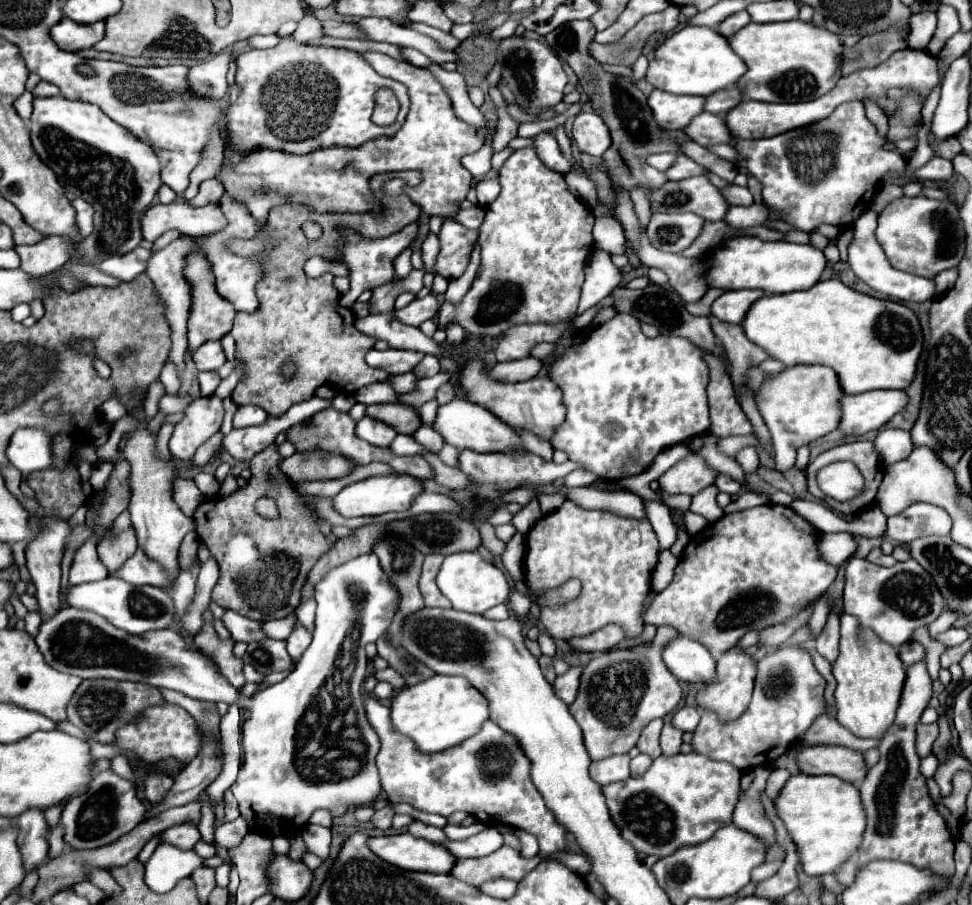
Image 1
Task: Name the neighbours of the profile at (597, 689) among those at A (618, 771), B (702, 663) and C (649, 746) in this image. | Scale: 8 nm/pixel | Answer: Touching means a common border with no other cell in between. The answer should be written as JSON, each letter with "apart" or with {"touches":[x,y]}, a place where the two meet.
{"A":{"touches":[608,756]},"B":{"touches":[663,659]},"C":{"touches":[646,726]}}

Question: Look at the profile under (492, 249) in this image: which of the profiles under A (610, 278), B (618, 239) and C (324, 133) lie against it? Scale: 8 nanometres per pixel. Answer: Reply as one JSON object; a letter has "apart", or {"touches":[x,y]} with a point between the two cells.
{"A":{"touches":[583,281]},"B":{"touches":[592,233]},"C":"apart"}

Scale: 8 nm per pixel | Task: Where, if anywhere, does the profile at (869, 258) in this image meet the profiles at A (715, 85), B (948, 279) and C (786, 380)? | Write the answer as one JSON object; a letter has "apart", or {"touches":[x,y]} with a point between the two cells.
{"A":"apart","B":{"touches":[936,287]},"C":"apart"}

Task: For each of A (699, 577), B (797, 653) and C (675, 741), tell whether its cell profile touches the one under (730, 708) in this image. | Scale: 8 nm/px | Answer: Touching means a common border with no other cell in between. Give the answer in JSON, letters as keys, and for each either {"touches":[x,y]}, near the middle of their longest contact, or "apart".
{"A":{"touches":[725,651]},"B":{"touches":[745,709]},"C":"apart"}

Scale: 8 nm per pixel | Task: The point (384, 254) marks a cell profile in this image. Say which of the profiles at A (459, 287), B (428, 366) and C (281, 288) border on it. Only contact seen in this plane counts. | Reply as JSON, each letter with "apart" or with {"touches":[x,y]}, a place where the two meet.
{"A":"apart","B":"apart","C":{"touches":[364,234]}}

